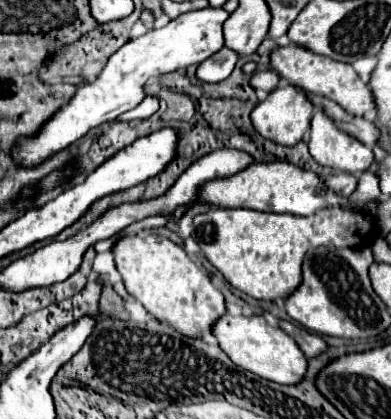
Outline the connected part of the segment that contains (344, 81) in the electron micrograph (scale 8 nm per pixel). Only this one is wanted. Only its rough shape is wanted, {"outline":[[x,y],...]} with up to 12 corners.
{"outline":[[286,43],[270,67],[352,115],[374,97],[348,63]]}

